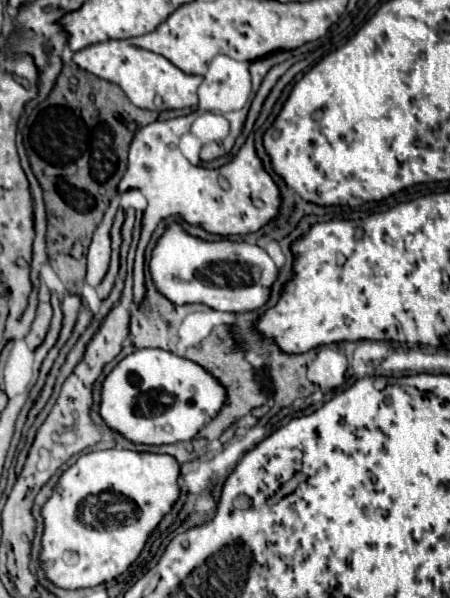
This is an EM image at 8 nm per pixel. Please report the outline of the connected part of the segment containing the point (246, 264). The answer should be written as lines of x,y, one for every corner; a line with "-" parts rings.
170,224
158,240
152,252
150,272
158,290
170,302
178,306
202,302
220,312
252,312
262,308
268,302
270,288
278,278
276,264
260,246
232,240
204,242
186,234
180,224

